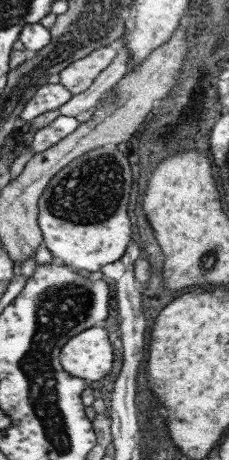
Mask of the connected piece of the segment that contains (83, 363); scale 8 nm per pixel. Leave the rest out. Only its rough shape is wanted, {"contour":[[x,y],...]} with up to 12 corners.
{"contour":[[90,327],[60,349],[62,370],[88,383],[112,368],[106,328]]}

